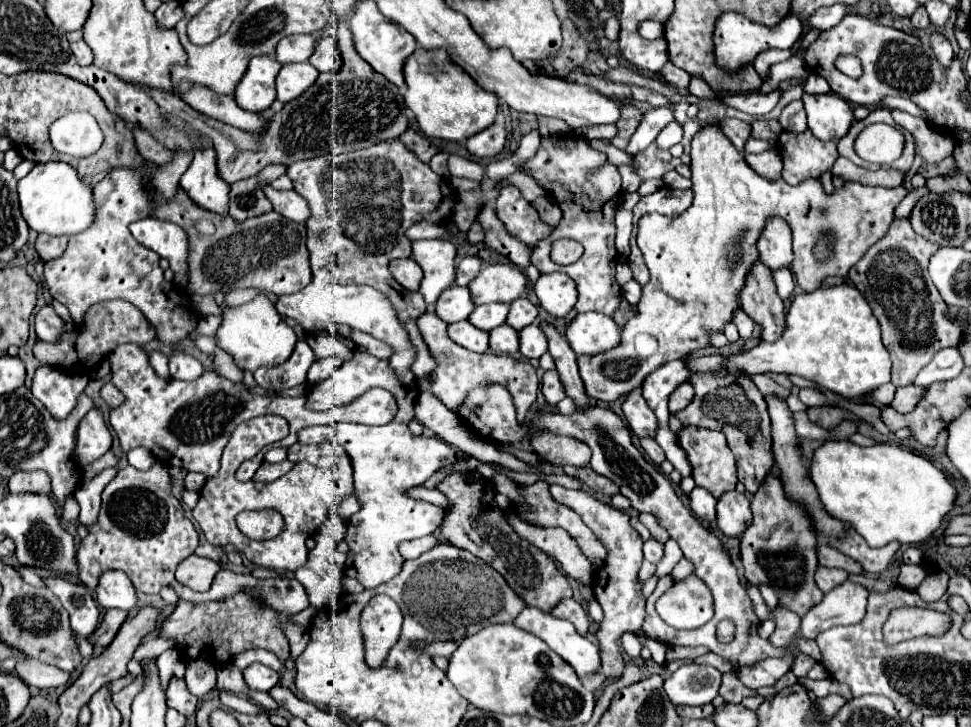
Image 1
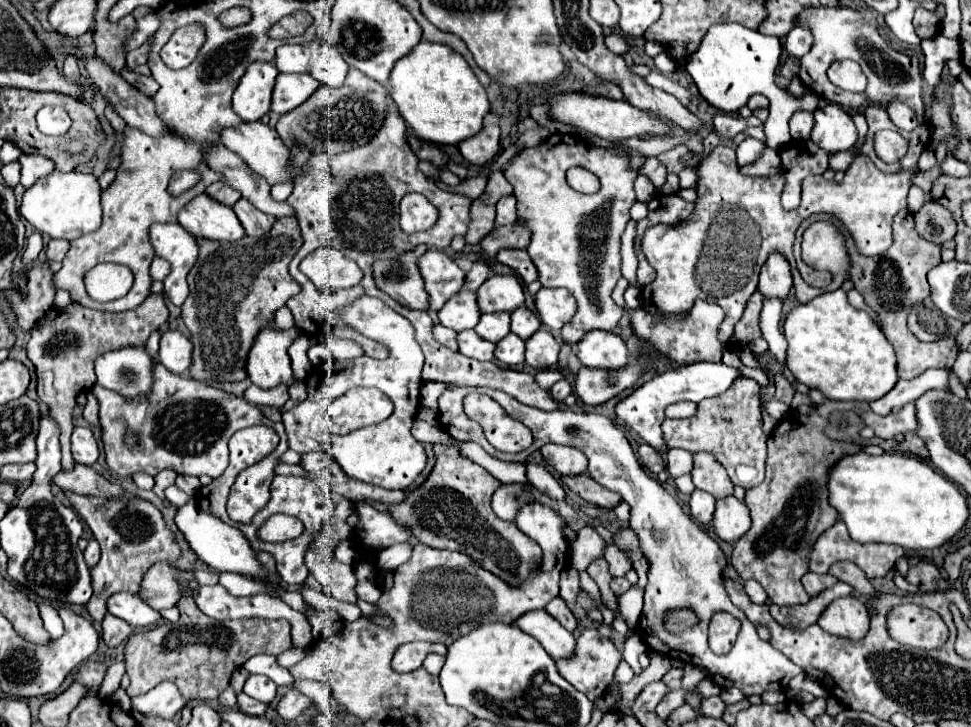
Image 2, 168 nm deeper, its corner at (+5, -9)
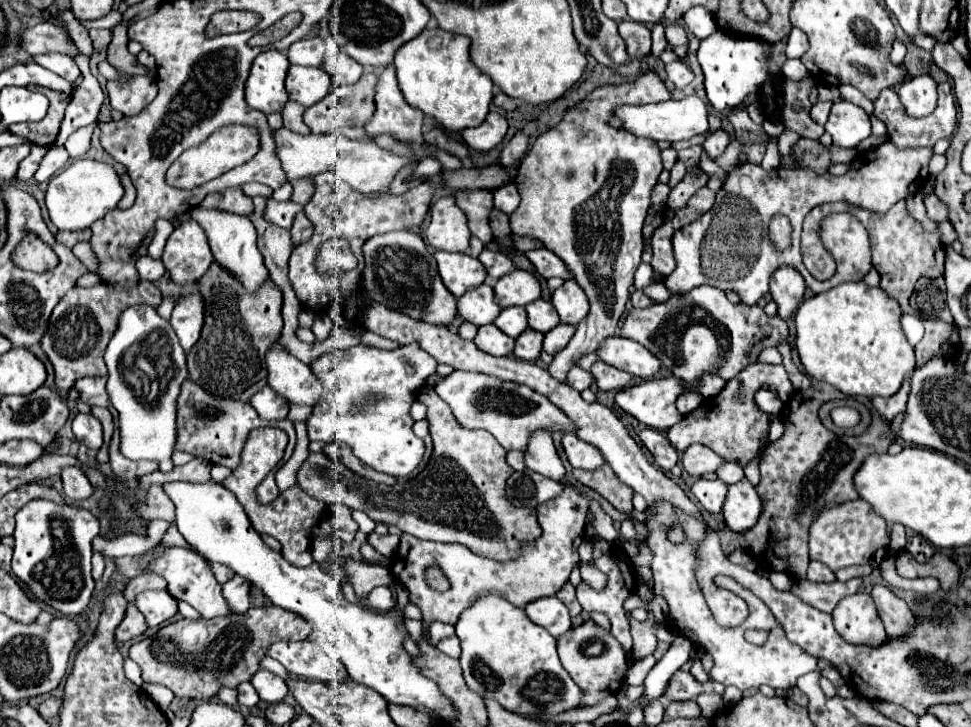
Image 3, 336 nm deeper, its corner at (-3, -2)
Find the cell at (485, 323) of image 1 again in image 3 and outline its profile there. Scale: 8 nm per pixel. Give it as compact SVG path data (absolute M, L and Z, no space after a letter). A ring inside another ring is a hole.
M507 307L507 309L501 309L499 317L493 323L503 333L507 333L509 337L517 337L517 335L523 333L523 329L527 329L525 307Z

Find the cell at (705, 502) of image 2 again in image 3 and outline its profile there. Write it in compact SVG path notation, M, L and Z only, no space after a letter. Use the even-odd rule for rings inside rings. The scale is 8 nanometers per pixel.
M697 479L691 487L693 495L697 497L697 501L709 511L709 513L721 513L725 495L727 495L727 485L719 479L715 481L707 481L707 479Z

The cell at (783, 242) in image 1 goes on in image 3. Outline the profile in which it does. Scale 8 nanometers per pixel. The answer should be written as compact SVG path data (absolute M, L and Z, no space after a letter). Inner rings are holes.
M787 265L787 267L779 267L769 281L769 293L773 297L773 301L779 307L779 317L787 319L795 313L795 309L801 305L803 295L805 295L805 281L801 277L801 273Z

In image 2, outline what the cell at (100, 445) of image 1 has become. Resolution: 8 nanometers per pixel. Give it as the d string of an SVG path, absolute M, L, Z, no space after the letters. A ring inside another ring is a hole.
M77 426L77 428L73 430L71 444L73 444L73 458L75 458L75 462L85 464L85 466L91 466L91 464L99 458L97 440L93 438L91 428L81 428L81 426Z

